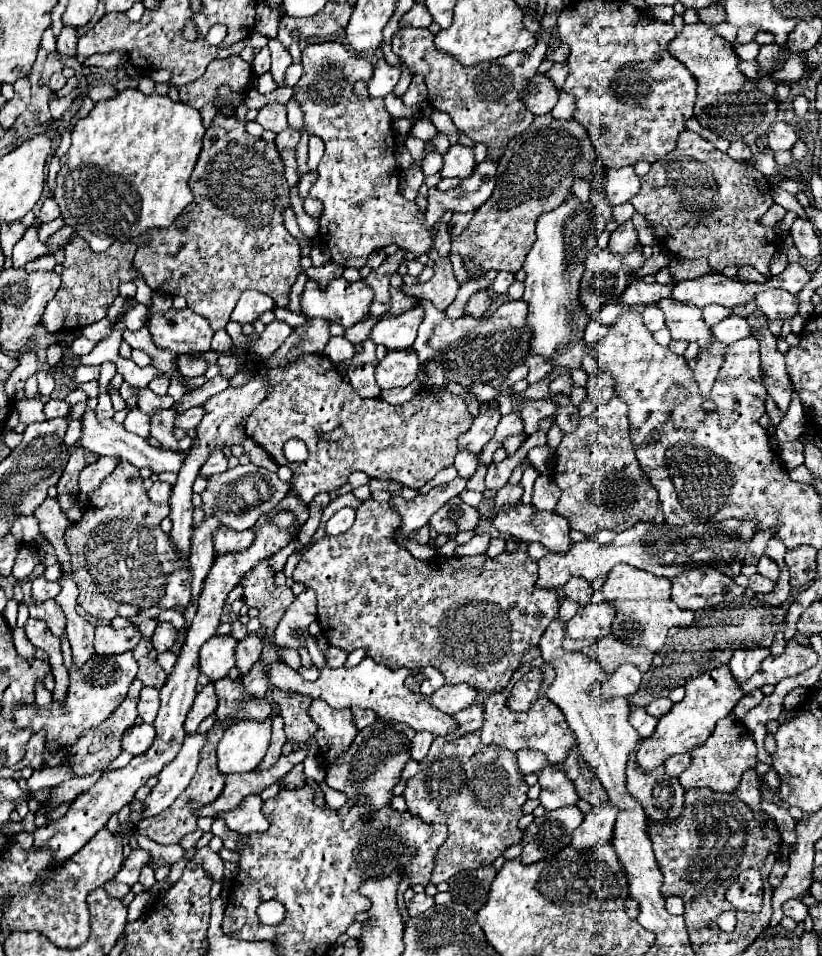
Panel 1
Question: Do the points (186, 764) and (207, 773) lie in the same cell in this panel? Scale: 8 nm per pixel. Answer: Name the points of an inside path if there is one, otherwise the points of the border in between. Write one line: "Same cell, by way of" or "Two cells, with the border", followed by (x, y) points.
Two cells, with the border (143, 817), (161, 814), (186, 790), (188, 784), (195, 776), (201, 758), (200, 752), (204, 747), (207, 734)

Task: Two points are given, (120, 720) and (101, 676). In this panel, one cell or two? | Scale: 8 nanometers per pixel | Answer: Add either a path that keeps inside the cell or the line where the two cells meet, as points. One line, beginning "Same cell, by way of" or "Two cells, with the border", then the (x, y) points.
Two cells, with the border (84, 735), (91, 729), (96, 729), (100, 726), (112, 712), (118, 709), (118, 706), (126, 698), (132, 682), (138, 677)

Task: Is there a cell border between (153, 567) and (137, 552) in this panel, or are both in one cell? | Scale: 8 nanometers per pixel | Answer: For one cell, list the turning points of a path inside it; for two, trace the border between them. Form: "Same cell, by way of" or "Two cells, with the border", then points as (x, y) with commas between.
Same cell, by way of (147, 559)

